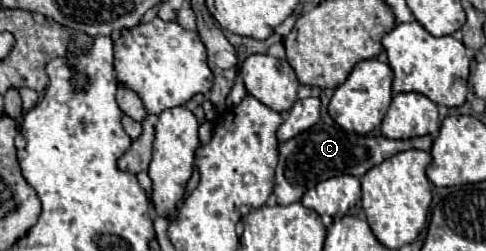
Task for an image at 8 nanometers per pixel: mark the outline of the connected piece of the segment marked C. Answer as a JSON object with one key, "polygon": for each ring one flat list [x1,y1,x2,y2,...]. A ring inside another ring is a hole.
{"polygon":[[318,122,310,130,280,144,280,162,276,166,276,176,274,176,274,196,278,204,292,204,292,202,298,202,302,194,308,188,316,186,316,182,320,180,334,178,336,174,362,176,372,166,380,164,382,160,402,150,418,148,418,150,430,152,430,146,432,146,432,136,420,136,410,140,390,140,384,136,360,136,354,132,348,134,338,126,328,126,324,122]]}

